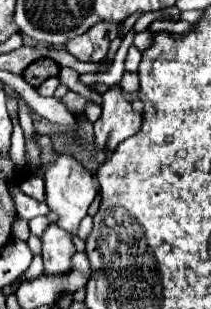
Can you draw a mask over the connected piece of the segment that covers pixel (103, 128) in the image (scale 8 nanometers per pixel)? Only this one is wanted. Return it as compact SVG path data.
M119 84L111 86L103 94L103 114L95 122L95 140L99 148L107 148L109 154L119 142L135 134L141 126L141 112L133 110L131 102L123 98Z

